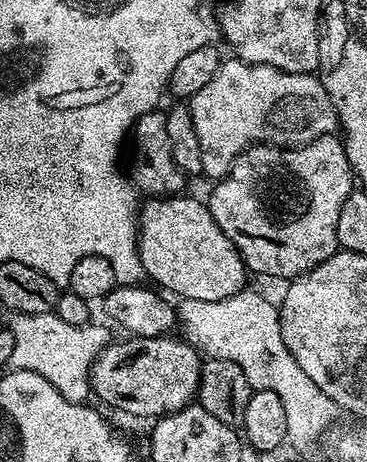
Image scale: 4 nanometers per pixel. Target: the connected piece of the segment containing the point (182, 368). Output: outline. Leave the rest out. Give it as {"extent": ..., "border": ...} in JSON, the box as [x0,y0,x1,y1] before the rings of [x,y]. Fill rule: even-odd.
{"extent":[91,335,201,419],"border":[[[176,335],[162,337],[133,337],[128,341],[117,340],[105,347],[96,357],[91,367],[91,392],[100,401],[105,401],[112,409],[121,409],[132,417],[152,417],[159,419],[167,413],[173,413],[179,409],[193,404],[200,392],[200,366],[201,354],[195,345]]]}

